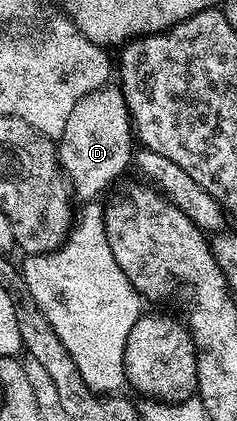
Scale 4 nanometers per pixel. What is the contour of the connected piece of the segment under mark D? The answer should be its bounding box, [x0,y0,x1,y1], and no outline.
[58,86,133,202]

